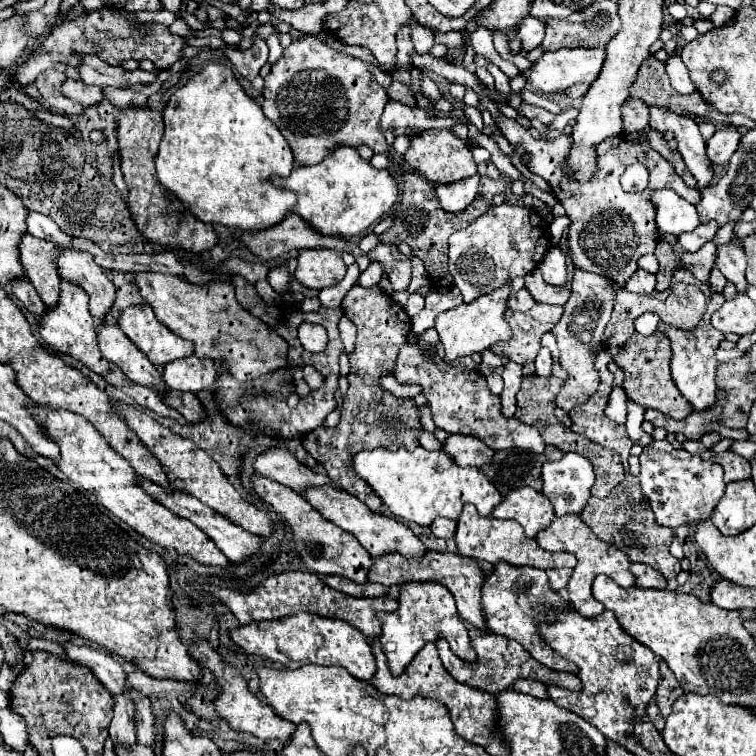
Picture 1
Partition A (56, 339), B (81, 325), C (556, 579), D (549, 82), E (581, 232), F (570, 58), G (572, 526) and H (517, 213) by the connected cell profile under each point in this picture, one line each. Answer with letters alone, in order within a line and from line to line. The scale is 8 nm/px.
A B
C
D F
E
G
H

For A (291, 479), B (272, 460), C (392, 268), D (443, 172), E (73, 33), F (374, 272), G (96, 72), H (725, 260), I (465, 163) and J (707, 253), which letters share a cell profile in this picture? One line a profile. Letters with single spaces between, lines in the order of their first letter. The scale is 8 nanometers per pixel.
A B
C
D I
E
F
G
H
J

